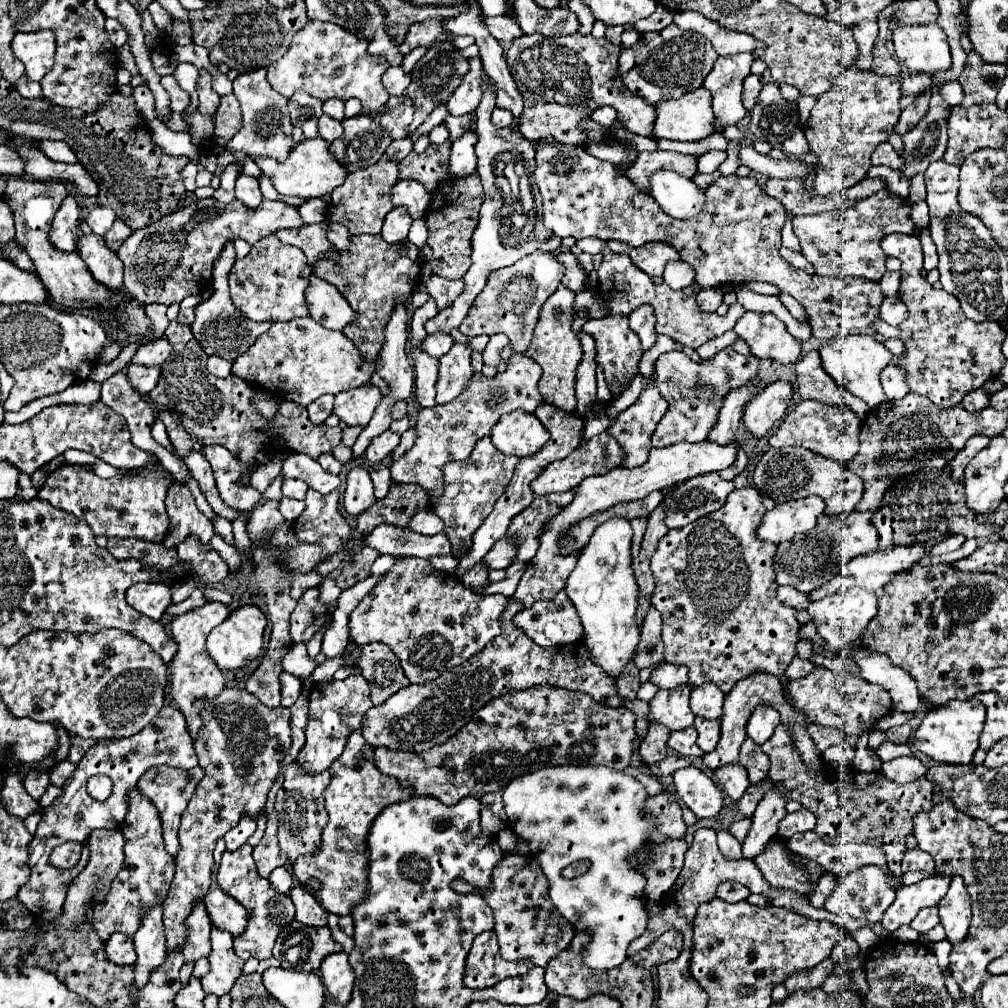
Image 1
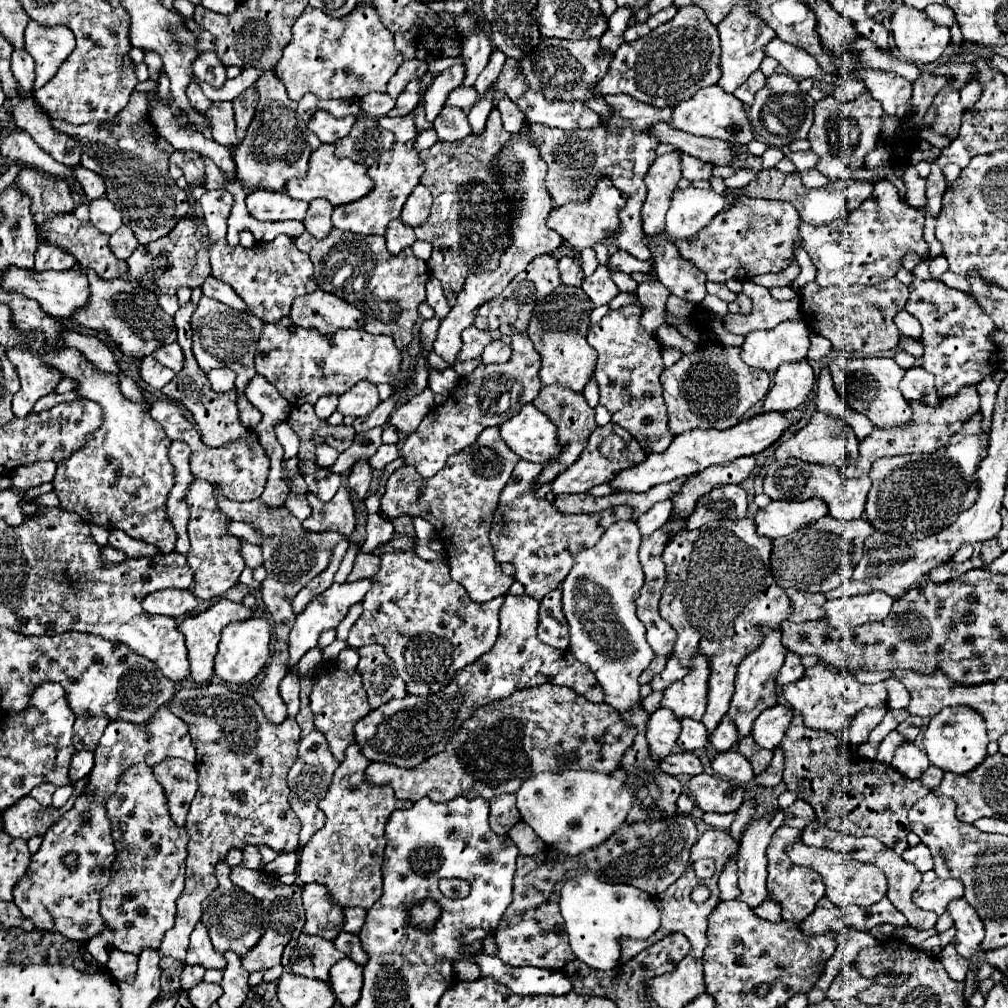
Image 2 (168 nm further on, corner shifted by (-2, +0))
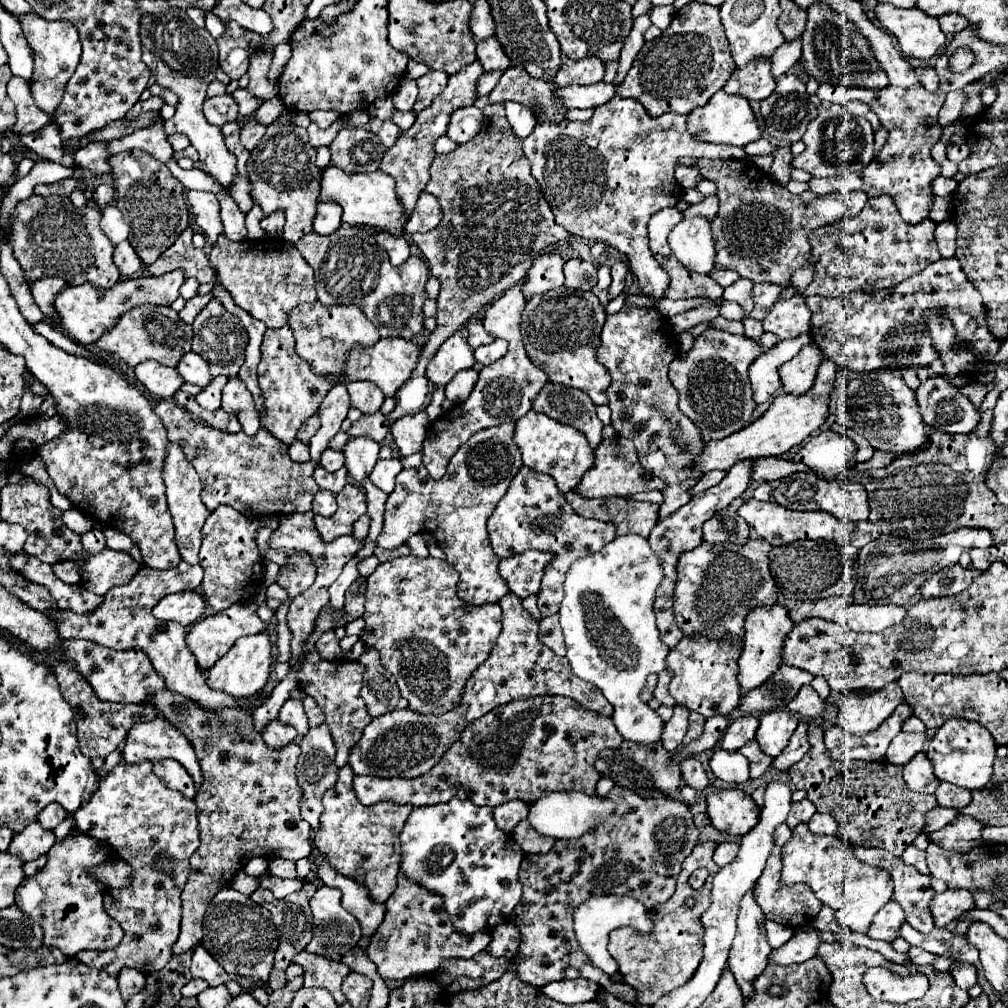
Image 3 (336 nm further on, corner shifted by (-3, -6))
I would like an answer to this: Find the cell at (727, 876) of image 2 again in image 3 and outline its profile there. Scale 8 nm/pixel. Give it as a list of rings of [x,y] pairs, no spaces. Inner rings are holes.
[[[720,843],[714,851],[714,861],[718,865],[728,865],[730,861],[734,861],[738,851],[738,843]]]

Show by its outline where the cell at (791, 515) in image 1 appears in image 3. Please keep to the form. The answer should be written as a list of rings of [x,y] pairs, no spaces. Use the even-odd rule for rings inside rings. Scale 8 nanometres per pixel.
[[[754,497],[744,501],[744,505],[738,509],[738,515],[758,533],[758,537],[766,539],[774,547],[794,543],[800,539],[802,541],[804,539],[824,539],[824,541],[838,543],[838,548],[850,543],[850,545],[862,549],[866,543],[870,543],[882,535],[880,527],[874,525],[872,521],[838,521],[838,517],[830,517],[828,513],[822,513],[822,511],[798,513],[798,511],[790,511],[790,509],[786,509],[774,501],[758,501]]]

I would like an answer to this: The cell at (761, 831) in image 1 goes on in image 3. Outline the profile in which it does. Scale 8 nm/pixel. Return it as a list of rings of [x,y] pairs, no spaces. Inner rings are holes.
[[[746,893],[746,897],[742,899],[740,905],[740,915],[738,915],[738,933],[734,937],[730,955],[728,955],[728,967],[736,977],[738,987],[742,989],[742,995],[746,999],[754,997],[754,979],[766,969],[768,961],[766,955],[772,951],[772,947],[766,941],[766,929],[764,929],[764,913],[762,909],[758,909],[758,903],[754,901],[754,893]]]

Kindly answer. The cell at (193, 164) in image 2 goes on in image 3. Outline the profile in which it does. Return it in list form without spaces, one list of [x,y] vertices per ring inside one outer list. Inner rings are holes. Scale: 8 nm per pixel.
[[[188,191],[188,201],[192,205],[192,213],[196,217],[198,227],[208,237],[208,241],[216,245],[218,237],[224,235],[224,227],[220,221],[220,203],[216,195],[204,191]]]

